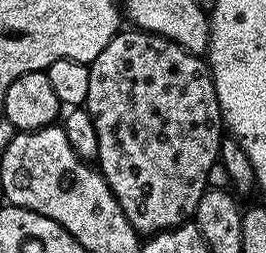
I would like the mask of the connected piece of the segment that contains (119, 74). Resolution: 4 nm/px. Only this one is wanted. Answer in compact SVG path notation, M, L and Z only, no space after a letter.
M136 27L130 28L130 30L130 33L118 32L117 36L111 39L111 43L107 43L107 47L103 47L100 55L89 65L91 83L87 87L84 108L88 109L91 119L95 123L95 135L99 135L96 164L107 179L115 199L119 199L119 207L123 207L123 215L127 215L131 227L135 227L138 234L152 235L162 233L165 229L174 229L176 225L183 225L194 220L199 207L199 199L203 199L205 190L209 188L211 167L218 164L221 155L223 122L219 99L215 95L213 73L209 70L204 56L188 53L186 49L179 47L171 39L160 37L157 33L146 33L145 30Z

